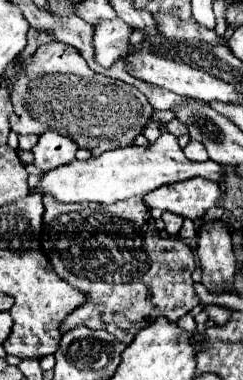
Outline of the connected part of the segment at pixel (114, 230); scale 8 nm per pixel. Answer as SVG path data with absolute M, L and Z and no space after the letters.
M45 196L43 206L45 212L41 230L43 232L41 250L61 280L65 280L67 284L85 294L85 302L77 310L73 310L59 326L61 334L73 330L75 326L87 326L91 330L107 330L113 336L117 336L123 344L131 344L137 330L149 324L151 320L165 316L169 322L177 322L181 316L185 316L191 308L199 304L191 278L195 270L191 248L175 238L173 240L159 238L155 220L151 218L151 212L141 196L111 206L93 202L63 204L53 200L51 196Z

